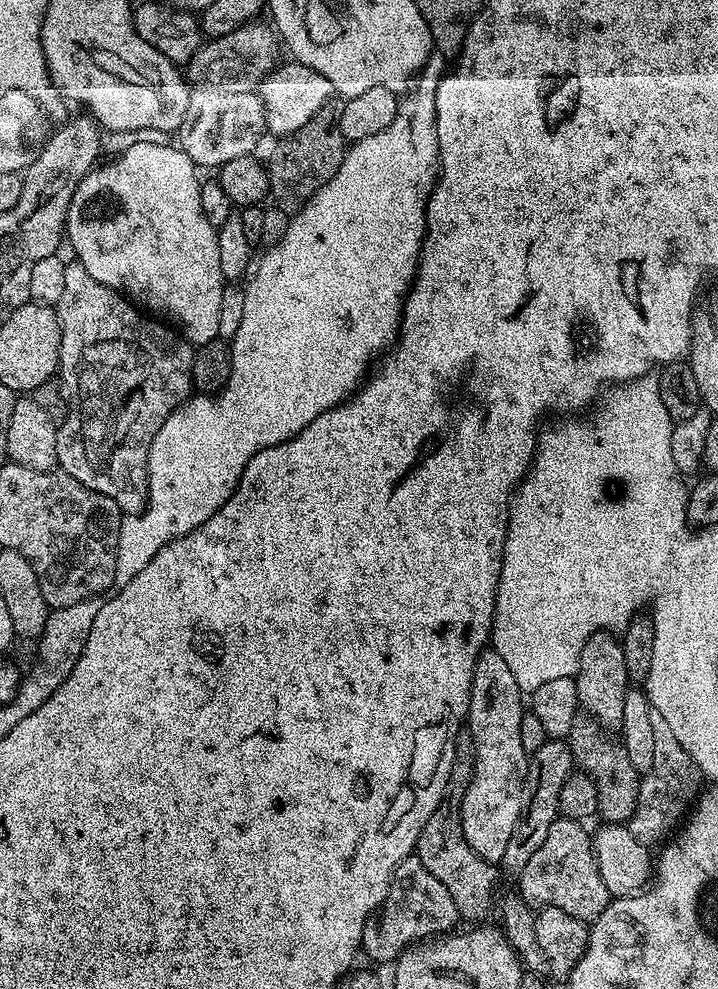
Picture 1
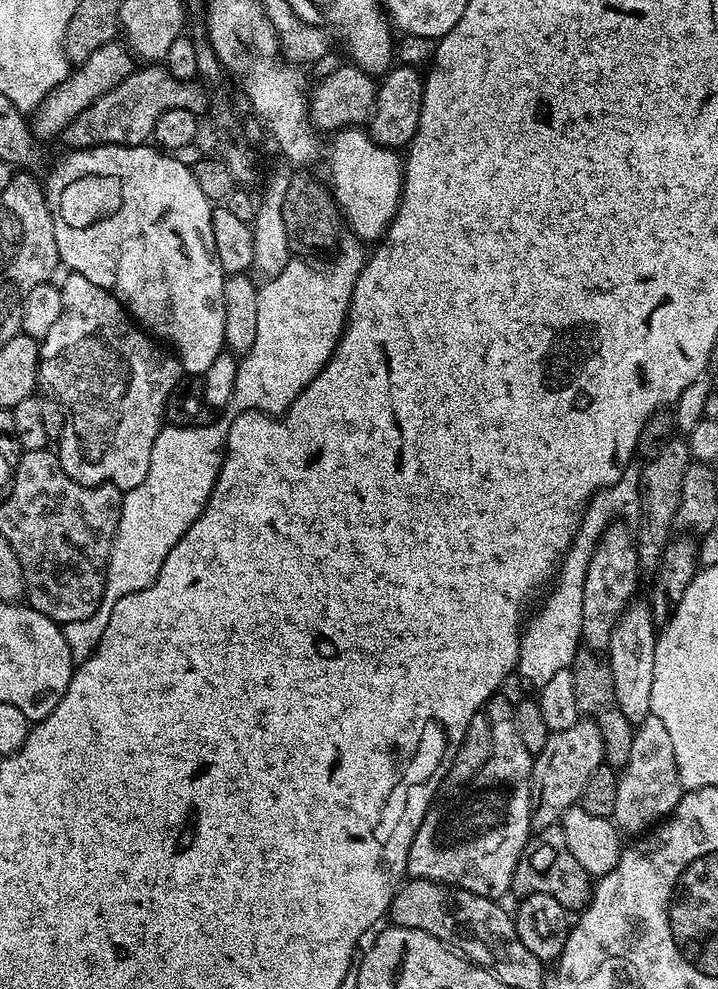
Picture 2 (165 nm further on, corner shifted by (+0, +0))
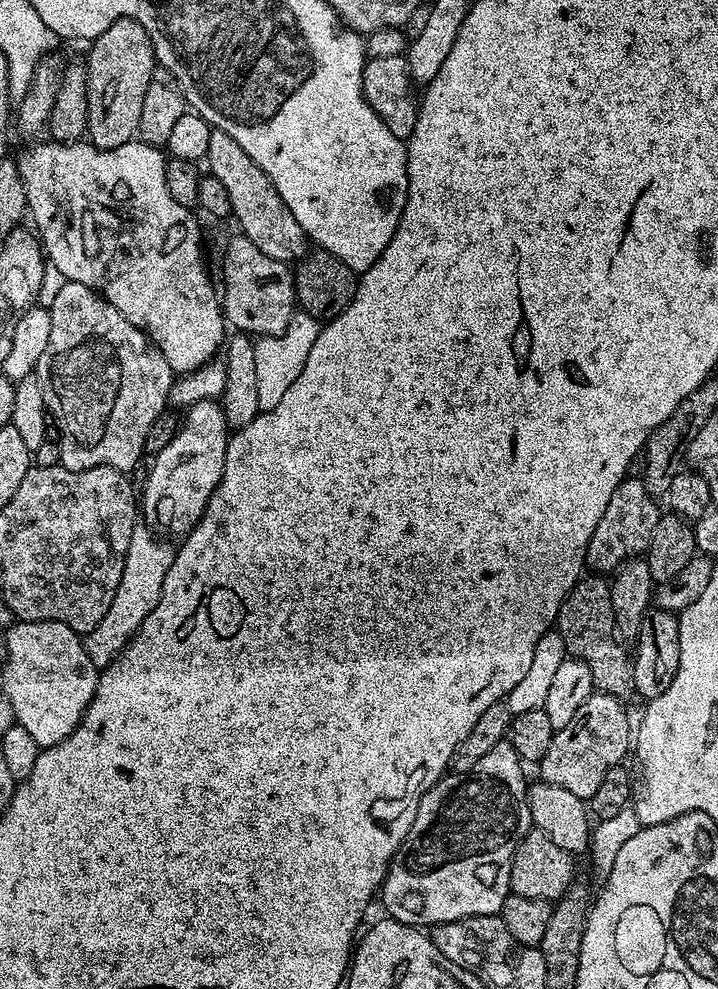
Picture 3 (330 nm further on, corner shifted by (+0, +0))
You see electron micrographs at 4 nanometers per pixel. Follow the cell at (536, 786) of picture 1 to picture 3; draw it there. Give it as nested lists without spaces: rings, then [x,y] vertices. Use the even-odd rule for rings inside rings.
[[[593,691],[566,726],[552,733],[550,750],[538,762],[539,779],[546,784],[562,786],[570,794],[578,794],[585,802],[591,801],[594,790],[602,783],[606,770],[617,767],[624,755],[630,752],[630,732],[628,736],[628,712],[623,708],[621,697],[605,692]]]

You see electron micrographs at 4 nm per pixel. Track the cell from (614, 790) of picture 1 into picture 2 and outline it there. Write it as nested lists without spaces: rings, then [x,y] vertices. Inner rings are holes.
[[[580,650],[572,659],[572,677],[574,678],[574,699],[578,702],[578,710],[581,717],[590,718],[598,726],[604,743],[604,763],[614,769],[623,770],[630,758],[630,746],[632,745],[632,733],[634,725],[628,721],[626,714],[618,710],[618,698],[614,698],[614,678],[607,659],[596,650]]]

